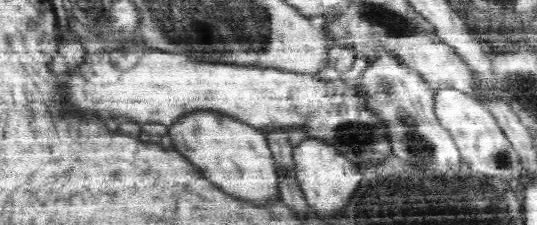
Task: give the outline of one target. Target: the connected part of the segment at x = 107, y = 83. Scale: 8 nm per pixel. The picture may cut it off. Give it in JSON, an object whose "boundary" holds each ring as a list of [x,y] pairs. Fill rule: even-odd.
{"boundary":[[[140,50],[138,64],[125,70],[116,68],[110,60],[110,51],[95,54],[85,54],[82,64],[64,73],[70,83],[70,101],[80,111],[96,112],[100,116],[112,118],[124,116],[126,121],[141,125],[147,123],[164,124],[170,127],[178,118],[195,110],[214,111],[233,119],[241,120],[246,125],[260,130],[265,135],[288,126],[304,126],[306,132],[314,140],[328,143],[336,148],[336,151],[352,161],[356,166],[366,164],[378,164],[384,162],[392,155],[394,149],[390,148],[386,125],[382,123],[371,110],[365,107],[365,96],[358,94],[354,86],[344,86],[340,80],[336,82],[324,82],[318,78],[312,78],[306,73],[294,74],[284,69],[258,68],[256,65],[242,66],[232,64],[208,64],[208,62],[192,62],[184,58],[182,54],[170,54],[160,50]]]}

